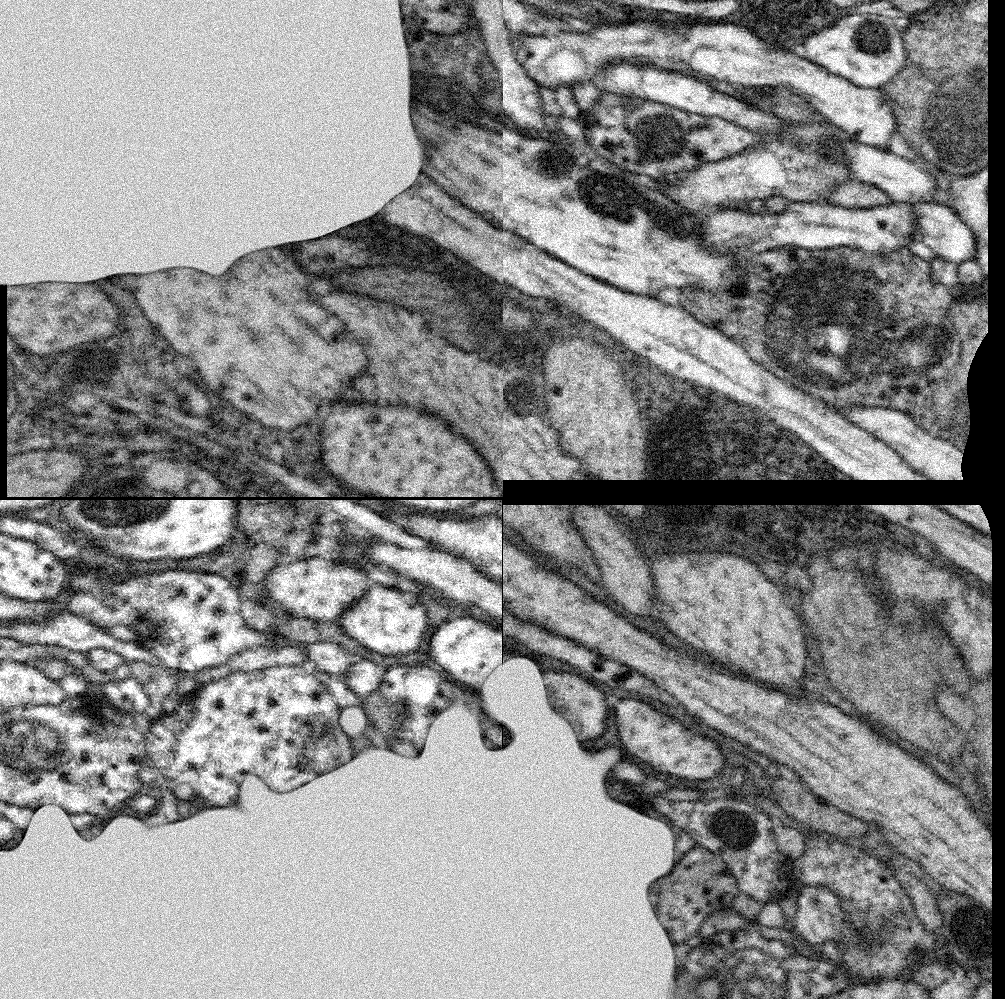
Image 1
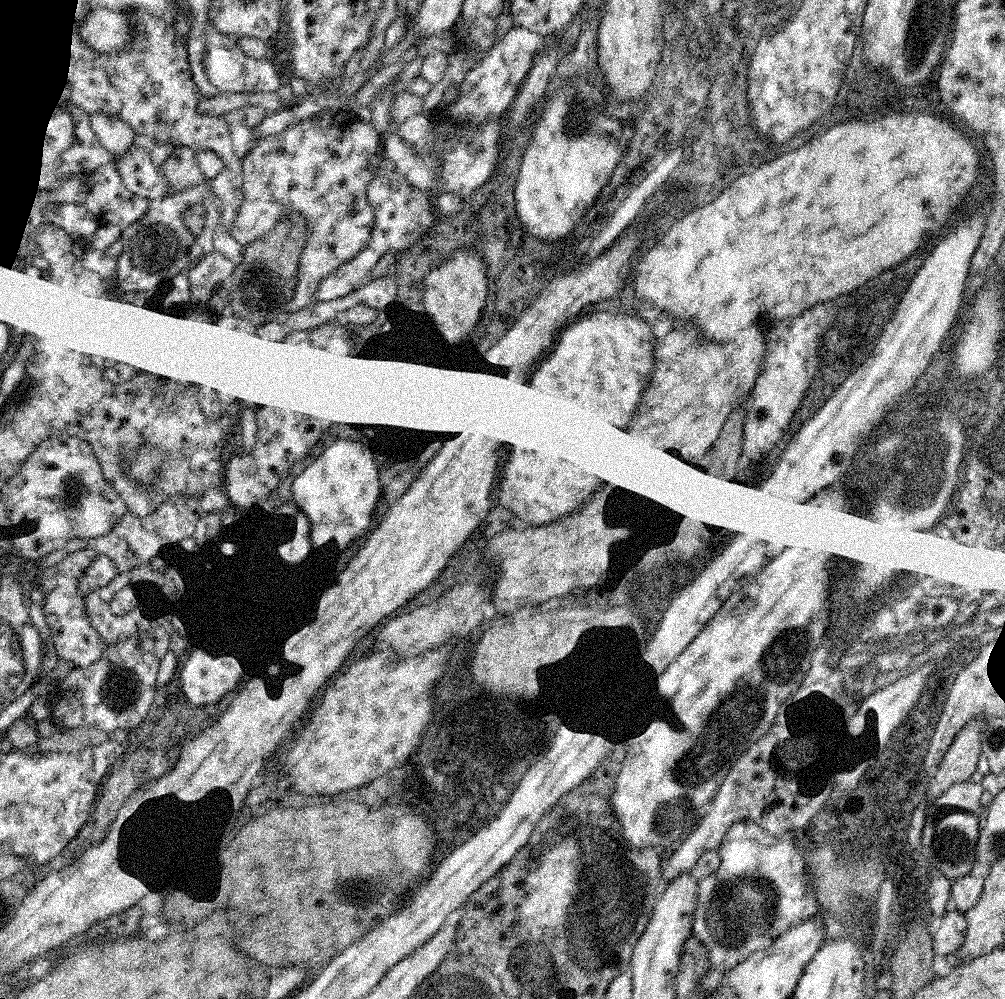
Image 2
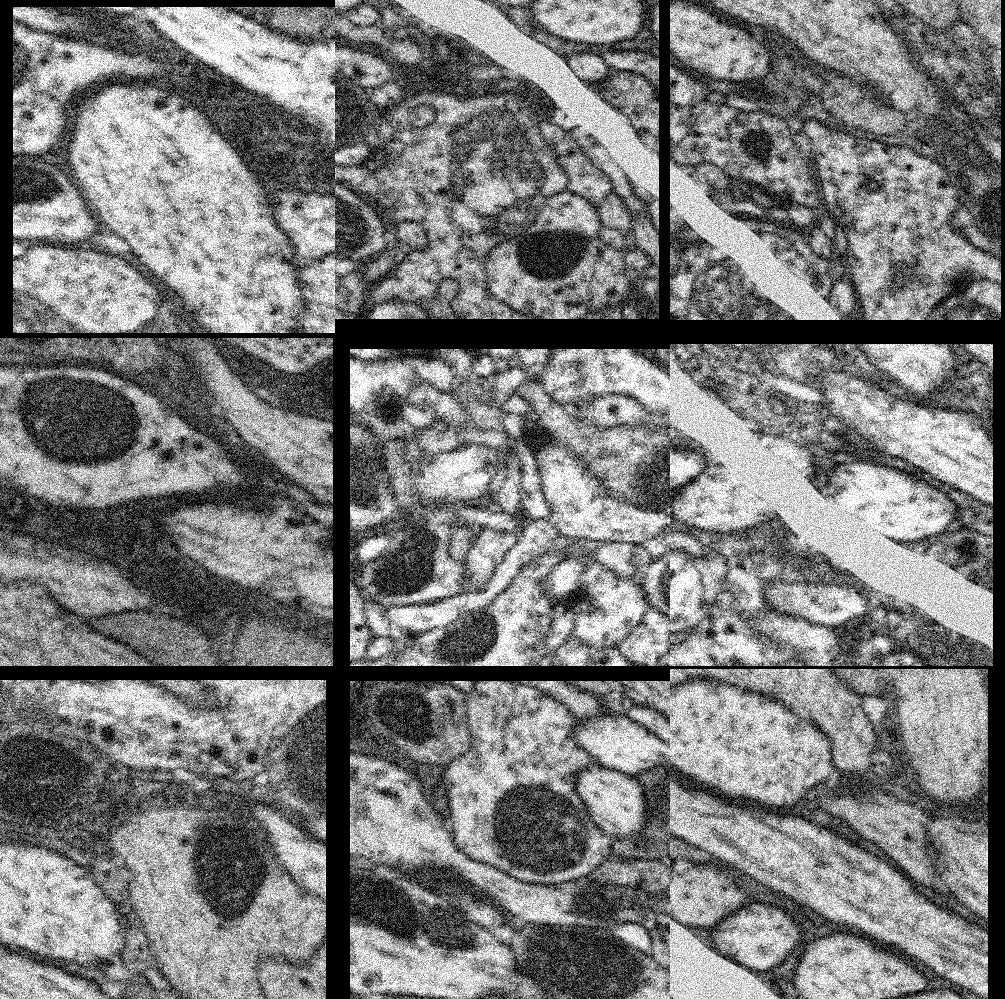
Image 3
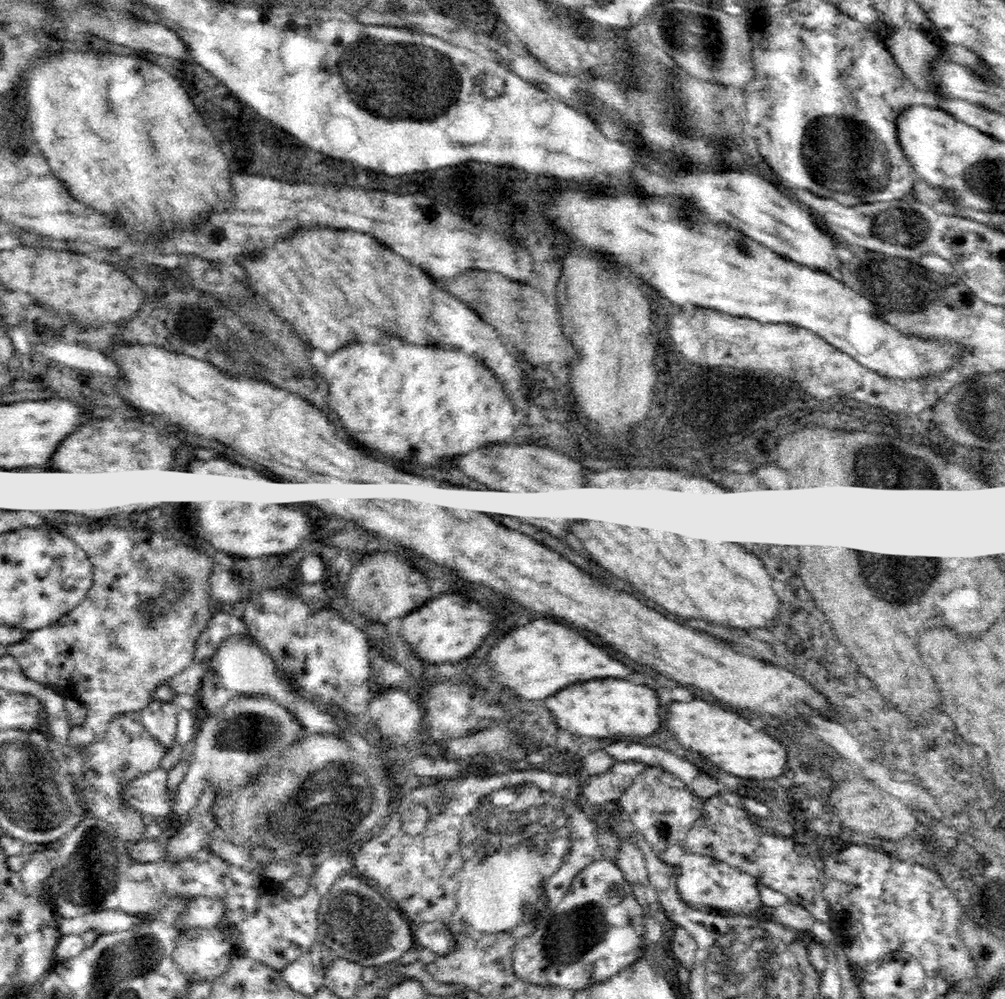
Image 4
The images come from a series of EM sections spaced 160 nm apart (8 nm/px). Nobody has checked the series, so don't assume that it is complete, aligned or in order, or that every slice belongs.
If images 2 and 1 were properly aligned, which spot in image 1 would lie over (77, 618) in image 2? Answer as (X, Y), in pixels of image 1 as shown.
(680, 893)

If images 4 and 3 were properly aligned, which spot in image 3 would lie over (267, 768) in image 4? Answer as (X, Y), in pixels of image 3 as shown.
(604, 437)

